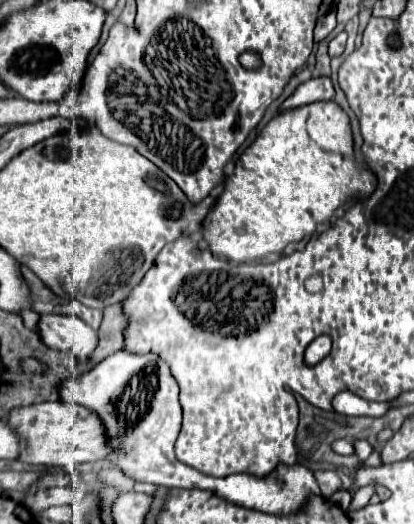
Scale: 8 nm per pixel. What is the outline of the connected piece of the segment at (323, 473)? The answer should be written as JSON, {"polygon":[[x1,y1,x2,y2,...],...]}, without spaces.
{"polygon":[[317,470,315,472,315,480,319,482,319,488,321,488,321,494,325,498,329,498,335,490,341,488,341,480,337,476,335,470]]}

